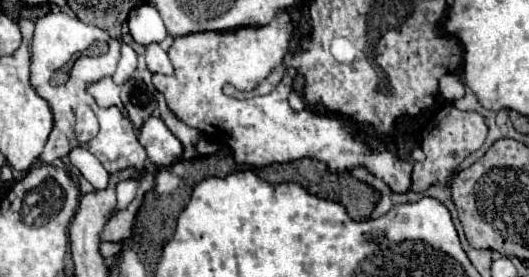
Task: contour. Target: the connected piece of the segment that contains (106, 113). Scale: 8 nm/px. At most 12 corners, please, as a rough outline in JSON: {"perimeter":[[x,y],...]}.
{"perimeter":[[86,92],[100,132],[84,146],[116,174],[146,162],[130,120]]}

